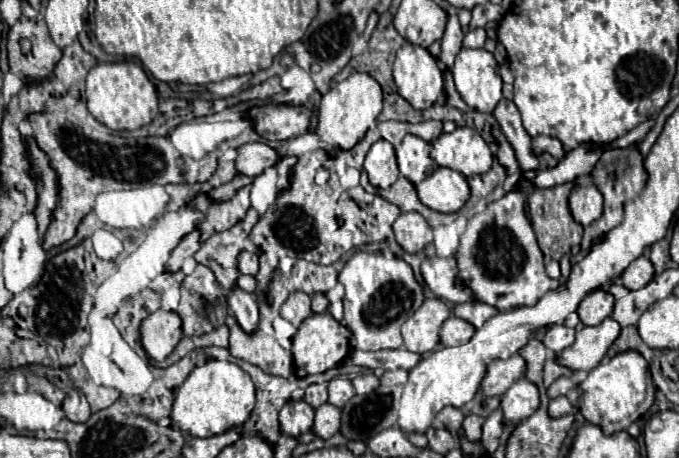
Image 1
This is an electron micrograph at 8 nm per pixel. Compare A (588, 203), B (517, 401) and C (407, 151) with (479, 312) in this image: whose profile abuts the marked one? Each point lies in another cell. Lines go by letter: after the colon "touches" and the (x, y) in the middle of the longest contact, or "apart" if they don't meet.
A: apart
B: apart
C: apart

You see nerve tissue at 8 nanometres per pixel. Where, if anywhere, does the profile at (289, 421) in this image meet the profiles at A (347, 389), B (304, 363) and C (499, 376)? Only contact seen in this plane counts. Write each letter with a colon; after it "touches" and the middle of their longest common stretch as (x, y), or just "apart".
A: apart
B: apart
C: apart

